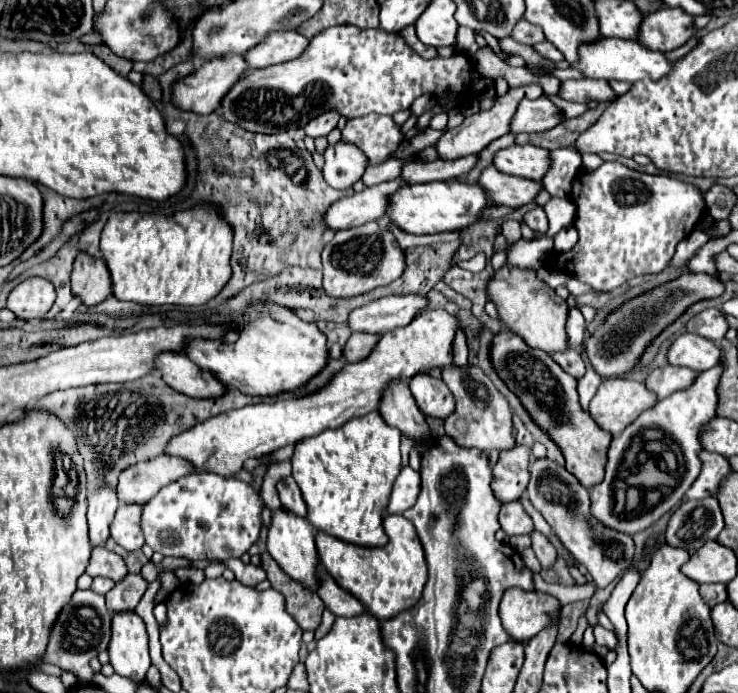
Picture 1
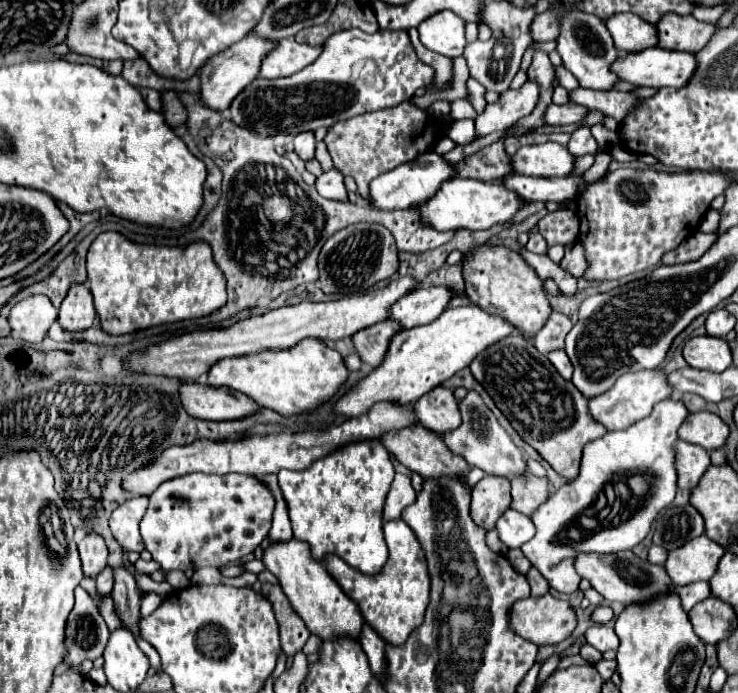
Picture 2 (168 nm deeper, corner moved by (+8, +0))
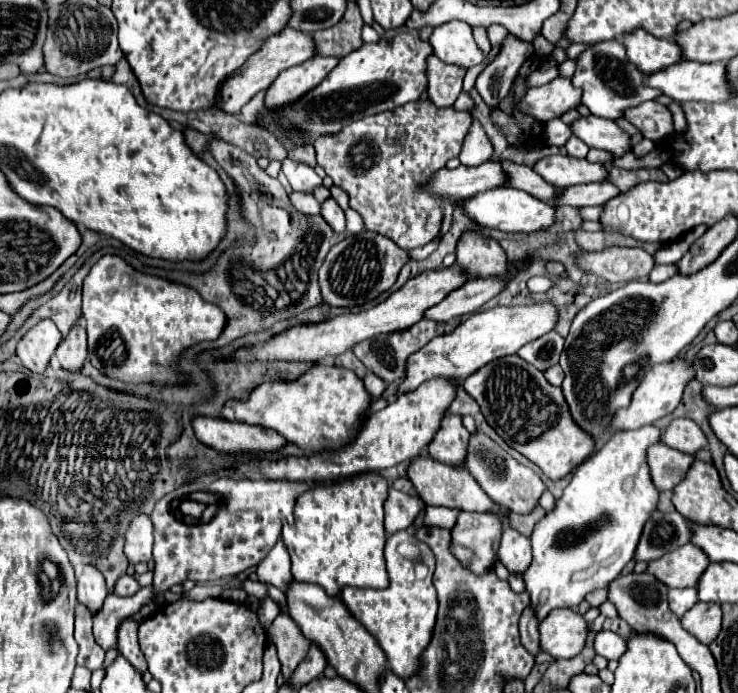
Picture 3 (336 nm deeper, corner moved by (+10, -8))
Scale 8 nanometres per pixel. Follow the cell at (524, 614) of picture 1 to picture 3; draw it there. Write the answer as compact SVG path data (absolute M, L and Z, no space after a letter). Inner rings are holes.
M555 609L539 625L541 649L553 659L573 659L587 641L587 621L571 609Z

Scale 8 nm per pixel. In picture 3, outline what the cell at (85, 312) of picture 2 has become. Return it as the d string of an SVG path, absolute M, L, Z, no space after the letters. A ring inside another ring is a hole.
M83 323L75 325L73 331L59 343L55 353L61 369L69 373L77 373L83 369L87 359L87 333Z

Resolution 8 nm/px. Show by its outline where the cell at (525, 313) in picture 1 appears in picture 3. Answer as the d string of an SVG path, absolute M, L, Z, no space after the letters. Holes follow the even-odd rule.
M465 231L459 237L455 255L457 255L457 265L463 267L463 269L467 269L475 277L489 277L489 275L501 275L501 273L505 273L505 265L507 265L505 251L501 249L501 245L493 237L485 237L479 231Z

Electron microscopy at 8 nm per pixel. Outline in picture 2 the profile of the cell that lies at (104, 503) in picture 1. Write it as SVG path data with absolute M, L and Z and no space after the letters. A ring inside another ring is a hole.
M85 533L79 539L79 555L83 561L83 573L95 577L107 565L107 547L97 533Z

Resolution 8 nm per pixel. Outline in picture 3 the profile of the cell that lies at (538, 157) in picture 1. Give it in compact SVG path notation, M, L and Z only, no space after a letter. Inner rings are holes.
M569 155L545 157L545 159L537 161L533 171L539 173L551 185L557 185L561 189L565 189L569 185L607 179L607 169L603 163L589 163L587 159L577 159L577 157L569 157Z

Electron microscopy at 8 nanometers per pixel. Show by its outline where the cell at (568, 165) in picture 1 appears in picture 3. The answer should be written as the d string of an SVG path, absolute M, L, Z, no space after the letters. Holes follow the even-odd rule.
M571 137L571 139L567 141L565 149L567 149L567 153L569 153L571 157L585 157L587 151L589 151L589 147L587 147L579 137Z

